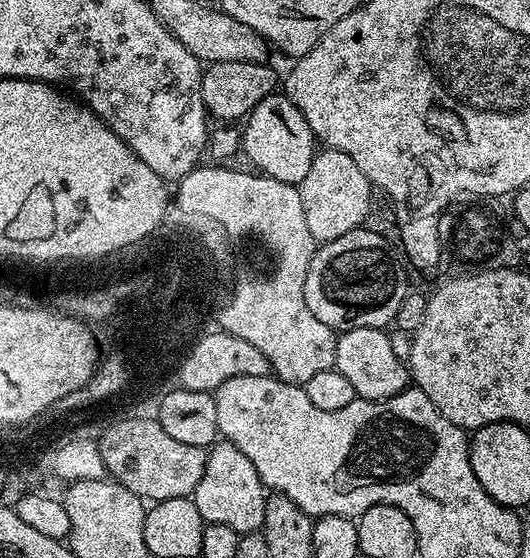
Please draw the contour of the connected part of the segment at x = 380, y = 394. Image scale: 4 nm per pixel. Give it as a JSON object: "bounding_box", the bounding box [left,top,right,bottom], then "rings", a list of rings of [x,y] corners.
{"bounding_box":[335,328,409,400],"rings":[[[354,328],[335,341],[335,368],[353,385],[360,400],[384,400],[409,387],[409,368],[393,354],[388,333],[382,328]]]}

